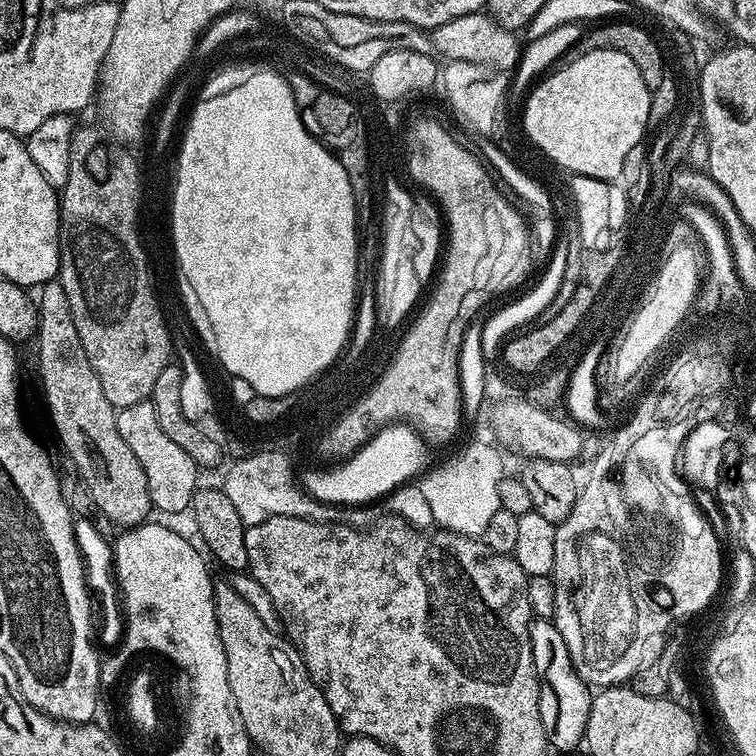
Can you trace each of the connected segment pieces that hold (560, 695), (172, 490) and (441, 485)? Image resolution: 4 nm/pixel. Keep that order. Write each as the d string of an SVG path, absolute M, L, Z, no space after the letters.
M533 619L532 623L527 625L527 630L536 676L540 679L538 714L542 718L542 730L555 751L557 748L560 752L572 752L584 744L584 731L593 693L574 670L570 662L570 652L566 650L566 642L562 642L562 634L558 634L552 620Z
M151 399L134 402L134 406L119 409L116 414L118 434L122 434L122 442L130 446L134 458L142 465L142 474L146 474L146 486L150 494L153 509L160 512L187 513L192 506L192 496L198 491L196 472L198 465L186 450L180 449L169 436L162 431L158 423L158 414L154 414Z
M474 442L469 448L462 449L457 456L442 461L437 468L429 467L418 480L422 498L426 498L430 505L427 515L436 519L443 531L483 537L490 518L501 507L498 486L506 475L504 462L505 457L496 444Z

